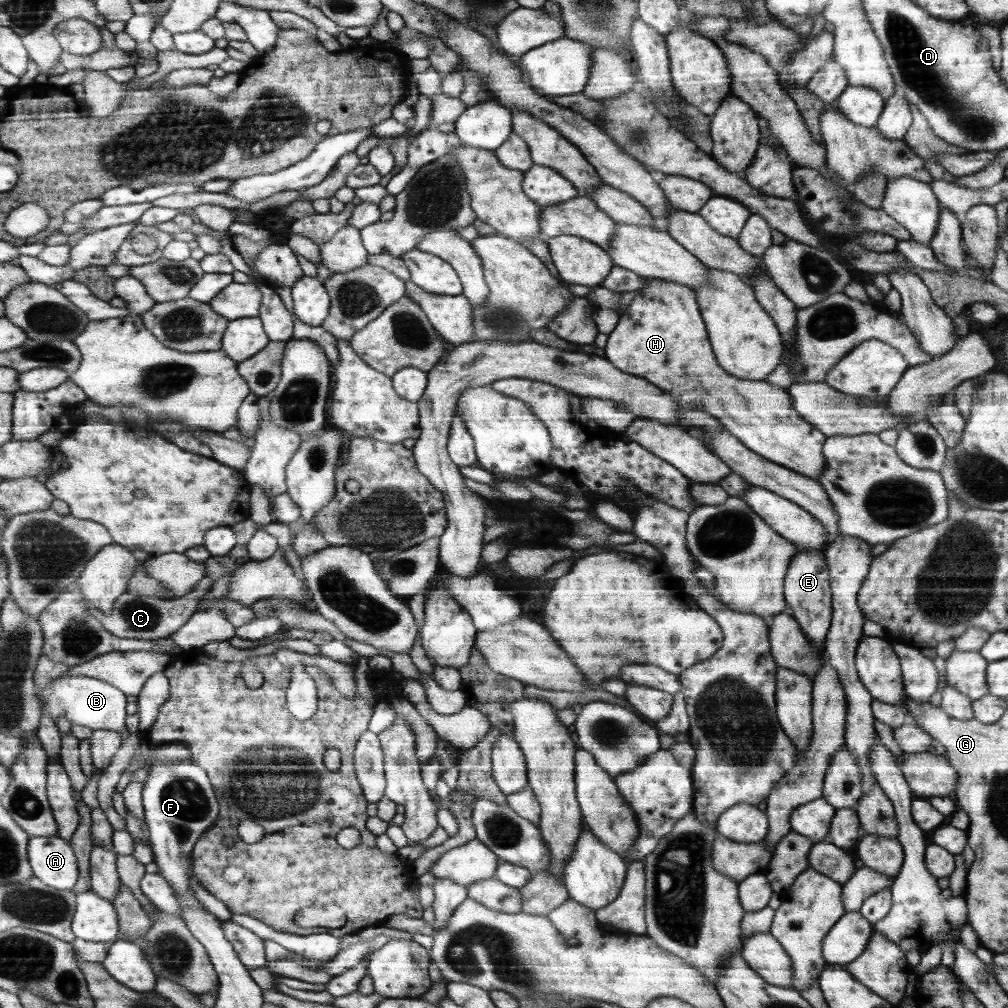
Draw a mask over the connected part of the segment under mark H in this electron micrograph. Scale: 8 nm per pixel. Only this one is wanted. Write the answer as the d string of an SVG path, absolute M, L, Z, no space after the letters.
M656 278L645 279L646 286L631 295L631 304L627 310L620 313L616 328L608 336L607 344L603 347L605 357L616 368L634 376L646 377L652 384L659 385L664 392L676 398L684 411L701 409L717 418L726 431L739 437L748 448L760 456L817 480L826 471L823 447L828 436L796 412L794 402L785 388L764 380L740 379L732 376L718 363L694 290L676 282Z

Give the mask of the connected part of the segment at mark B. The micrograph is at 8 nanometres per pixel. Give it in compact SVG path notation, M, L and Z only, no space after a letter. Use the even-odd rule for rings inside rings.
M68 674L55 680L46 690L39 692L39 696L47 704L48 710L55 718L62 719L66 715L74 726L90 727L94 730L112 729L118 730L124 735L124 741L132 737L128 730L128 707L130 698L128 693L118 688L115 684L100 680L92 676L82 676L81 674Z

